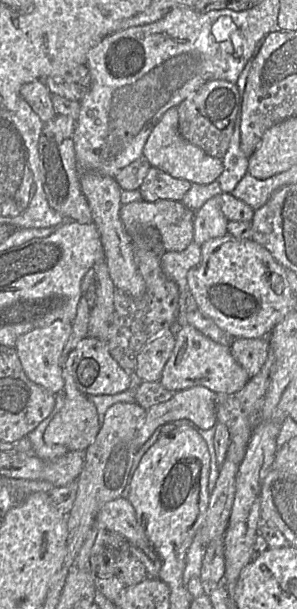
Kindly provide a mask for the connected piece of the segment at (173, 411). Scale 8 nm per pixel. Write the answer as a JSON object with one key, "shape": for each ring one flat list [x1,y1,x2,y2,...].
{"shape":[[194,386,175,392,169,400,146,410,145,418,134,438,136,451,162,425,188,420,198,429,209,429,217,422,217,394,204,386]]}

